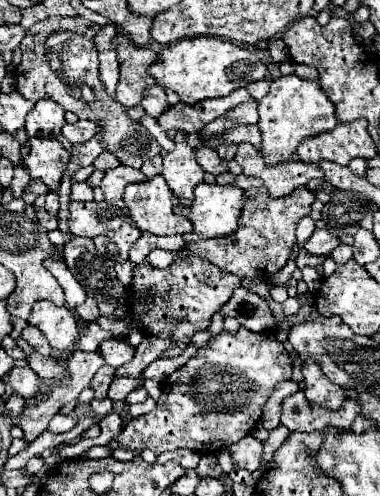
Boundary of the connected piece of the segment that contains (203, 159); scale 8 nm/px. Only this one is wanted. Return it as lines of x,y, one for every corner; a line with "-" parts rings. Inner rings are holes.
196,147
196,161
200,163
200,167
206,173
212,173
212,175
220,175
220,173
228,171
228,163
222,161
218,157
218,153
208,147

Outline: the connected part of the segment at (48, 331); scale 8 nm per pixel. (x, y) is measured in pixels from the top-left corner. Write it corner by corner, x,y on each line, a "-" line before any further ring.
36,301
28,323
38,327
54,349
74,351
80,333
76,319
68,307
58,307
52,301

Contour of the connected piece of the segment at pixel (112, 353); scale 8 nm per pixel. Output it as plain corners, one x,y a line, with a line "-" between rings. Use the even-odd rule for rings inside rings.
106,339
100,343
98,353
104,357
104,363
110,367
120,367
134,357
134,349
126,343
126,339

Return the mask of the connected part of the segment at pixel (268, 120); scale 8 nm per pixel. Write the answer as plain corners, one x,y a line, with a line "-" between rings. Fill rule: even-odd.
296,75
274,79
270,85
270,93
258,105
258,113
260,113
258,129
262,133
260,155
264,165
268,167
288,163
290,157
296,153
300,141
330,131
338,123
334,117
334,105
330,99
326,99
322,87
316,81
304,81

